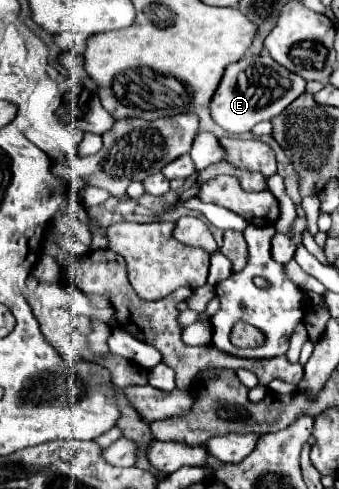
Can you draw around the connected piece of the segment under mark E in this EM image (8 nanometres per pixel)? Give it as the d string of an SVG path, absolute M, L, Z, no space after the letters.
M263 51L263 55L243 57L227 67L209 109L215 123L219 123L227 133L241 135L251 131L257 123L277 117L301 93L305 93L305 81L299 75L283 69L283 65L275 63L271 55Z

